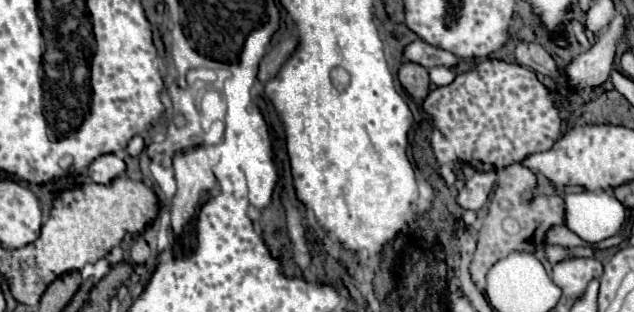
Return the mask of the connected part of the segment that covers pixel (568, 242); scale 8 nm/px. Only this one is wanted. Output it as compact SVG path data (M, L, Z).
M556 225L546 235L548 245L562 245L562 247L582 247L586 245L578 235L574 235L566 225Z

